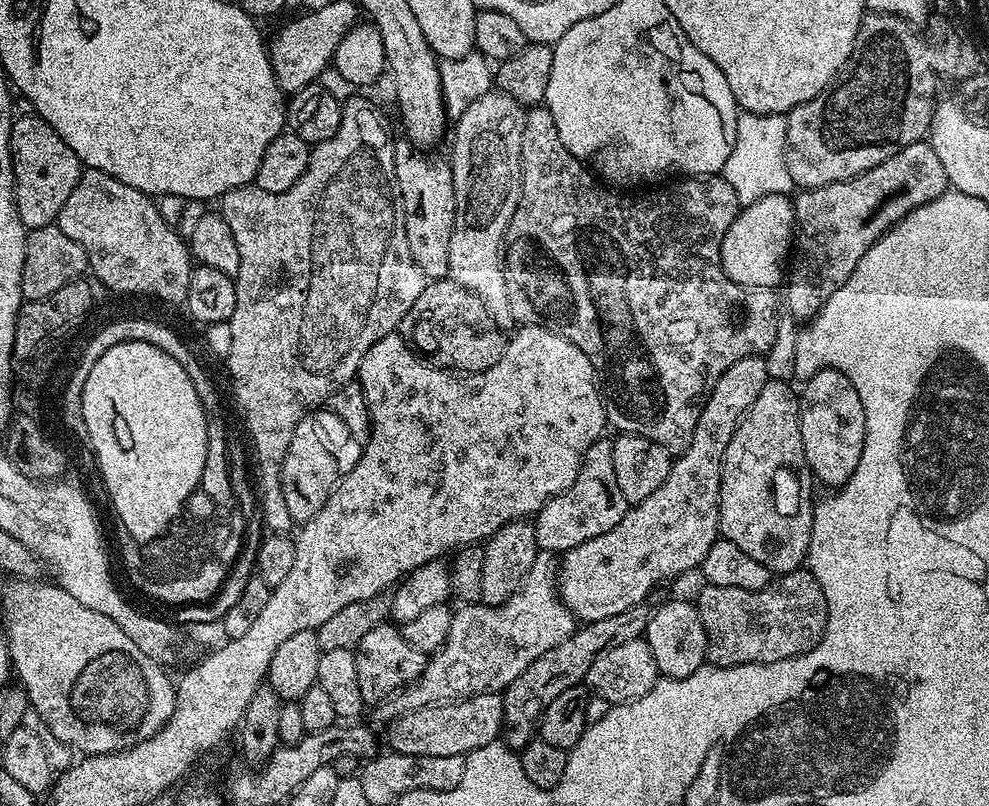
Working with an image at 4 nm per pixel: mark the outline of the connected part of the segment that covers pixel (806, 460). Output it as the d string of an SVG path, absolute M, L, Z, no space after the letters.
M823 368L821 372L816 372L806 381L803 388L800 402L803 463L807 465L817 481L820 479L824 484L839 486L852 477L858 466L858 458L862 458L862 446L866 438L866 414L862 410L862 398L858 398L858 390L850 386L850 378L846 378L846 374L833 368Z

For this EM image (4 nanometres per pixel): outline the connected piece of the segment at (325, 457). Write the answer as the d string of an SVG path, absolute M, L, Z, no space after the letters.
M309 414L302 418L302 422L298 422L298 430L294 430L294 438L290 438L290 446L284 455L284 465L280 467L280 489L282 498L286 498L286 510L290 518L300 526L307 520L313 520L318 510L326 506L326 502L332 497L332 489L338 483L336 460L332 457L327 442L320 437L320 428L314 417L315 415Z

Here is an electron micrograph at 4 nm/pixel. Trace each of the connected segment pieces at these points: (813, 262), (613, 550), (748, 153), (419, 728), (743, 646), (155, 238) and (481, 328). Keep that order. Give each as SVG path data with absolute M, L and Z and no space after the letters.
M921 142L919 144L911 144L902 150L898 150L898 154L894 154L890 158L886 158L886 162L882 162L878 166L874 166L870 170L866 170L862 174L858 174L852 180L843 180L842 182L834 182L826 186L818 186L817 188L809 188L799 193L800 197L795 197L794 207L796 209L796 230L794 233L794 255L790 260L790 267L786 272L786 285L784 296L782 292L782 300L788 303L786 308L787 315L791 316L797 322L807 322L813 316L818 314L818 310L822 310L822 306L826 302L826 298L830 298L830 294L834 294L834 290L838 290L838 286L842 286L842 282L846 282L846 278L850 278L850 274L854 270L854 266L858 266L858 262L862 258L862 254L866 254L866 250L870 250L870 246L874 246L874 242L878 242L885 236L899 220L906 218L908 212L913 212L918 206L922 206L926 202L932 202L934 198L938 198L942 193L949 191L950 185L946 178L946 170L942 167L942 161L938 159L938 154L934 154L931 143Z
M749 354L738 358L738 362L734 362L734 366L730 366L722 378L718 378L708 401L702 406L702 414L698 414L694 438L690 438L690 446L673 459L666 482L662 482L662 486L658 486L650 498L631 505L614 530L606 530L606 534L598 534L598 538L590 538L590 542L582 542L582 546L574 546L559 557L560 601L572 611L577 621L614 618L614 614L641 607L652 588L703 565L706 554L710 554L710 546L714 546L720 536L720 475L726 446L730 446L730 438L734 438L734 430L740 425L740 419L748 413L750 406L754 406L758 390L762 390L767 381L768 371L763 355Z
M741 111L736 117L736 141L722 173L726 182L734 186L734 194L741 205L753 204L767 196L782 196L793 191L790 170L786 170L786 122L784 114L756 114Z
M479 692L477 696L466 696L446 704L431 704L404 716L398 716L387 725L387 747L398 754L414 754L415 756L445 756L454 754L465 757L478 750L478 746L486 746L501 735L504 727L504 697L498 692Z
M797 570L777 575L766 587L755 592L742 590L738 586L703 585L694 603L702 618L702 626L706 626L706 642L708 643L707 663L717 664L719 668L735 664L776 664L786 658L807 656L811 648L816 648L824 637L828 621L826 594L822 594L822 586L818 586L818 578L807 570Z
M84 168L78 178L78 186L70 190L70 198L66 198L55 224L60 227L62 234L74 238L74 242L82 246L91 275L96 275L110 291L133 292L136 296L157 296L168 304L183 305L190 290L194 261L185 237L183 240L168 225L167 218L160 213L156 204L159 203L148 193L134 190L134 186L126 186L126 182L118 182L118 178L102 170Z
M445 278L428 282L418 295L418 300L414 302L409 312L400 322L398 329L401 336L421 360L432 365L433 368L446 368L449 372L485 372L502 358L506 343L505 329L498 327L490 310L486 310L486 302L478 298L466 286L462 286L456 280Z

